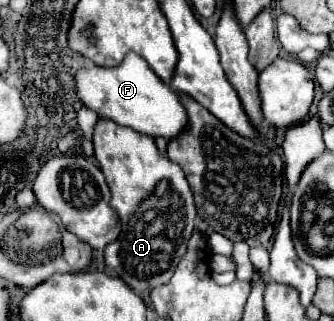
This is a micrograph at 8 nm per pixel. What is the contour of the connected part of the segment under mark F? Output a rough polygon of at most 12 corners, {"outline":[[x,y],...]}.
{"outline":[[136,53],[76,75],[100,117],[172,141],[188,125],[178,93]]}

